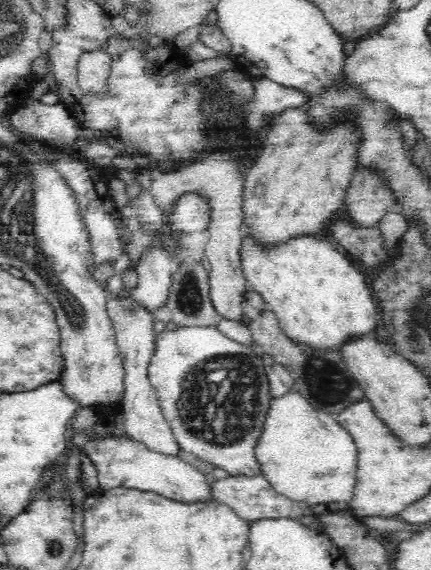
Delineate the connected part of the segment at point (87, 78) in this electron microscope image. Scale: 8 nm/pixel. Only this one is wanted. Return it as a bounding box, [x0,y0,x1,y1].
[77,48,111,93]

